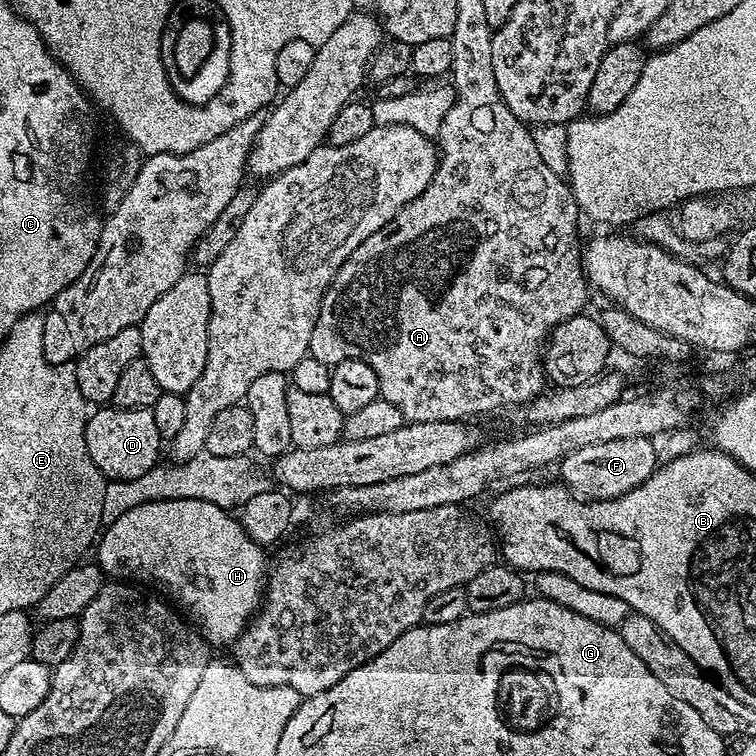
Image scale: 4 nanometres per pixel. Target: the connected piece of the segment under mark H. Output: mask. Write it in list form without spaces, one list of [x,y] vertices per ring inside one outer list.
[[[201,500],[146,502],[126,510],[122,518],[103,529],[94,548],[95,559],[109,577],[124,582],[145,580],[148,584],[157,584],[165,592],[163,595],[191,621],[209,645],[228,646],[244,633],[248,621],[262,603],[262,593],[266,587],[266,564],[264,568],[264,552],[260,549],[263,547],[249,536],[243,523],[232,515],[229,509]]]

